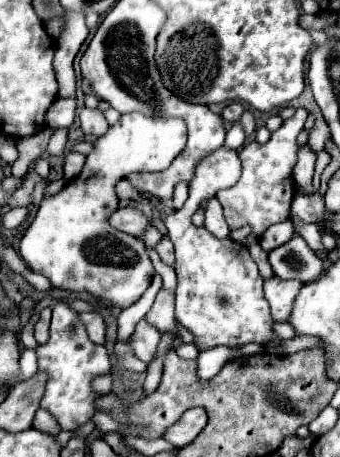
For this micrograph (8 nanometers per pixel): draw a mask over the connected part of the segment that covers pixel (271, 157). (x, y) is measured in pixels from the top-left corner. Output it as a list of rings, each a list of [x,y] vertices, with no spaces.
[[[299,107],[297,113],[291,119],[287,119],[265,145],[251,141],[239,151],[243,175],[233,187],[217,193],[217,199],[223,205],[225,219],[231,229],[249,225],[253,233],[261,237],[267,231],[267,227],[289,219],[289,207],[295,197],[295,181],[291,179],[291,171],[297,163],[297,151],[299,151],[297,135],[303,131],[307,115],[309,115],[307,109]]]

